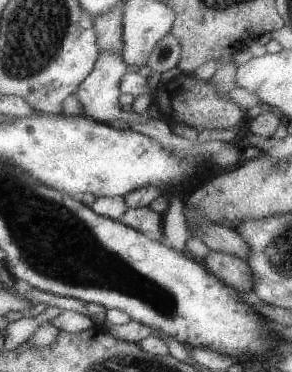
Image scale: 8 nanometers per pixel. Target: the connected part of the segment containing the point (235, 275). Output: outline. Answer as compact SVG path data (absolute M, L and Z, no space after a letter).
M209 250L203 263L209 272L213 272L213 276L217 276L225 286L237 290L239 294L253 290L253 274L246 260Z

